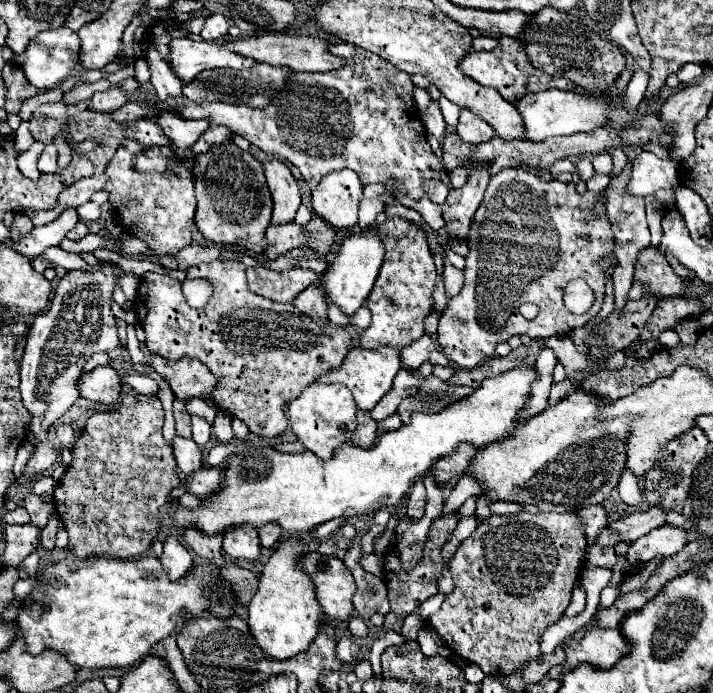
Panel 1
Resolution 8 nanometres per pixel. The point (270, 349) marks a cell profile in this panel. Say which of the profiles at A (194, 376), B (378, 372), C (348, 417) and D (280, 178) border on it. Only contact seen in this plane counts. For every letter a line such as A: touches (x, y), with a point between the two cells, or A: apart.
A: touches (190, 357)
B: touches (336, 367)
C: touches (294, 399)
D: apart

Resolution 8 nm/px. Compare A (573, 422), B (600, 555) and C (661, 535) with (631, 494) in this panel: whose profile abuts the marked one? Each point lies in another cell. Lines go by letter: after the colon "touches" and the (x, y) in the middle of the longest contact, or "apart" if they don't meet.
A: touches (619, 479)
B: apart
C: apart

